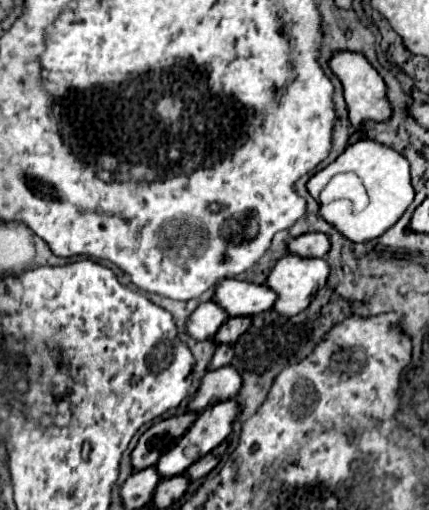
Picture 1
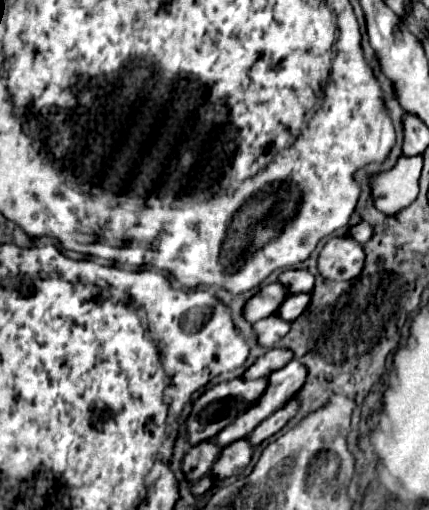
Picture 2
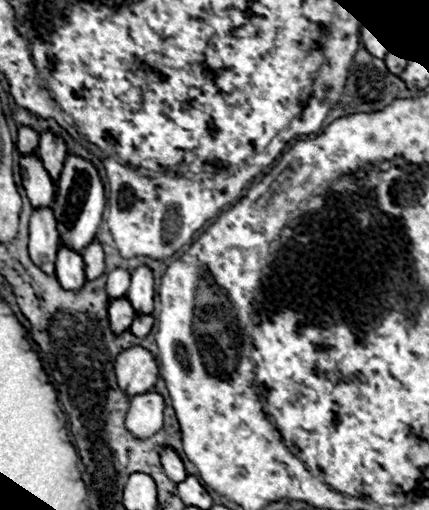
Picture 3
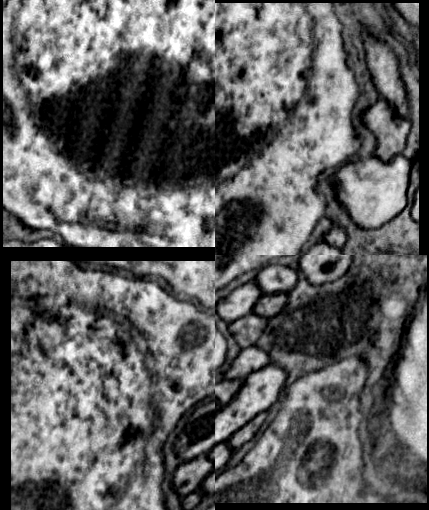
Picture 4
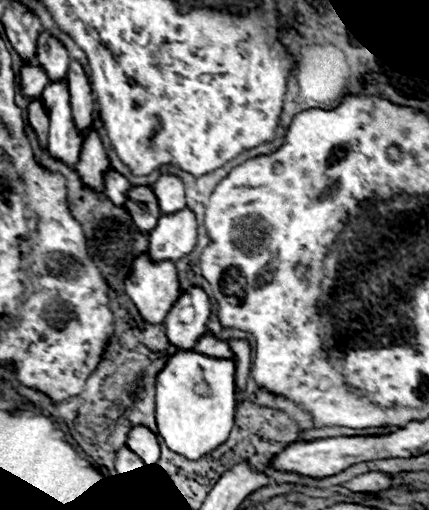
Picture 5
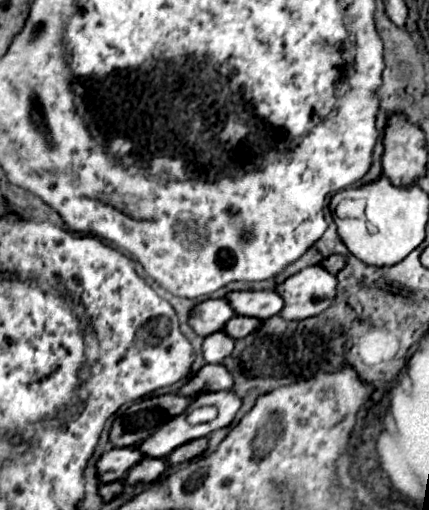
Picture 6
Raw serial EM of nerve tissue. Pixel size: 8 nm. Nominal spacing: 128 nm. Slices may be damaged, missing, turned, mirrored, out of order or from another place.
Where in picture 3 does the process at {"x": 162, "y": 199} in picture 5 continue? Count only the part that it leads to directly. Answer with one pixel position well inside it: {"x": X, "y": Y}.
{"x": 140, "y": 292}

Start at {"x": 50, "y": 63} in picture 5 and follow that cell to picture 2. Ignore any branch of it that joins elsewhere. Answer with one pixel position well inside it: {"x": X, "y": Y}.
{"x": 201, "y": 457}

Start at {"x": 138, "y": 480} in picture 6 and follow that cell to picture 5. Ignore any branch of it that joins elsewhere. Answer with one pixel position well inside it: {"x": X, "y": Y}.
{"x": 33, "y": 83}

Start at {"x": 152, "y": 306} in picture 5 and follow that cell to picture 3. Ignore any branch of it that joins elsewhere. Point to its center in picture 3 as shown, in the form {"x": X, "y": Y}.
{"x": 135, "y": 373}

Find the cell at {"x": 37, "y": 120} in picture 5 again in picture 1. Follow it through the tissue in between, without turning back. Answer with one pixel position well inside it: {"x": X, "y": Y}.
{"x": 204, "y": 466}

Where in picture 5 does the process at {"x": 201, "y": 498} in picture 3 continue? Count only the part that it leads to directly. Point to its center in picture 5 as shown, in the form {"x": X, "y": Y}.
{"x": 320, "y": 458}

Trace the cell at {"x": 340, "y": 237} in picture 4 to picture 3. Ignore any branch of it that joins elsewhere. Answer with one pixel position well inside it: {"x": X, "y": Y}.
{"x": 144, "y": 417}

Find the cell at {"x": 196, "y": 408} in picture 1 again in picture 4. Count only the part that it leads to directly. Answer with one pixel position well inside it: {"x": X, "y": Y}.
{"x": 253, "y": 359}

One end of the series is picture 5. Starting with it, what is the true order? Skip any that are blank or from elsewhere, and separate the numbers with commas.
5, 1, 6, 4, 2, 3

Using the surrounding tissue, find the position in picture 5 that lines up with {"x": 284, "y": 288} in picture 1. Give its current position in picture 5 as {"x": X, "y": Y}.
{"x": 154, "y": 291}

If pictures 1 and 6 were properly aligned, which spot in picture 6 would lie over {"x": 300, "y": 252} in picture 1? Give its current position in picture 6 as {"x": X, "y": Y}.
{"x": 299, "y": 269}

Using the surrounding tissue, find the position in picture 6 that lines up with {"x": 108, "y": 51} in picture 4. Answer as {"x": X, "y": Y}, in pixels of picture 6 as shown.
{"x": 146, "y": 42}

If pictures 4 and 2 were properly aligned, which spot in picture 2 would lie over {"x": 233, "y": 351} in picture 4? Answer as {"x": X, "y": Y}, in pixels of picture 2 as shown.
{"x": 235, "y": 359}

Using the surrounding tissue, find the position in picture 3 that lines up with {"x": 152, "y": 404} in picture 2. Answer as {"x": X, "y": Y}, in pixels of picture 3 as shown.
{"x": 126, "y": 120}

